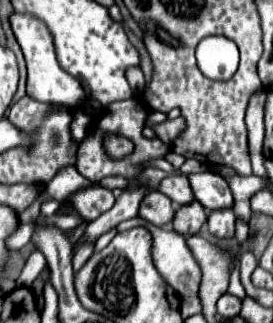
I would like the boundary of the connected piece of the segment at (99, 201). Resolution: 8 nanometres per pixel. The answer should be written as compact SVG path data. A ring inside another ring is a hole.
M91 184L77 194L69 196L69 204L87 220L95 220L99 214L107 212L115 204L115 196L109 188L101 184Z

